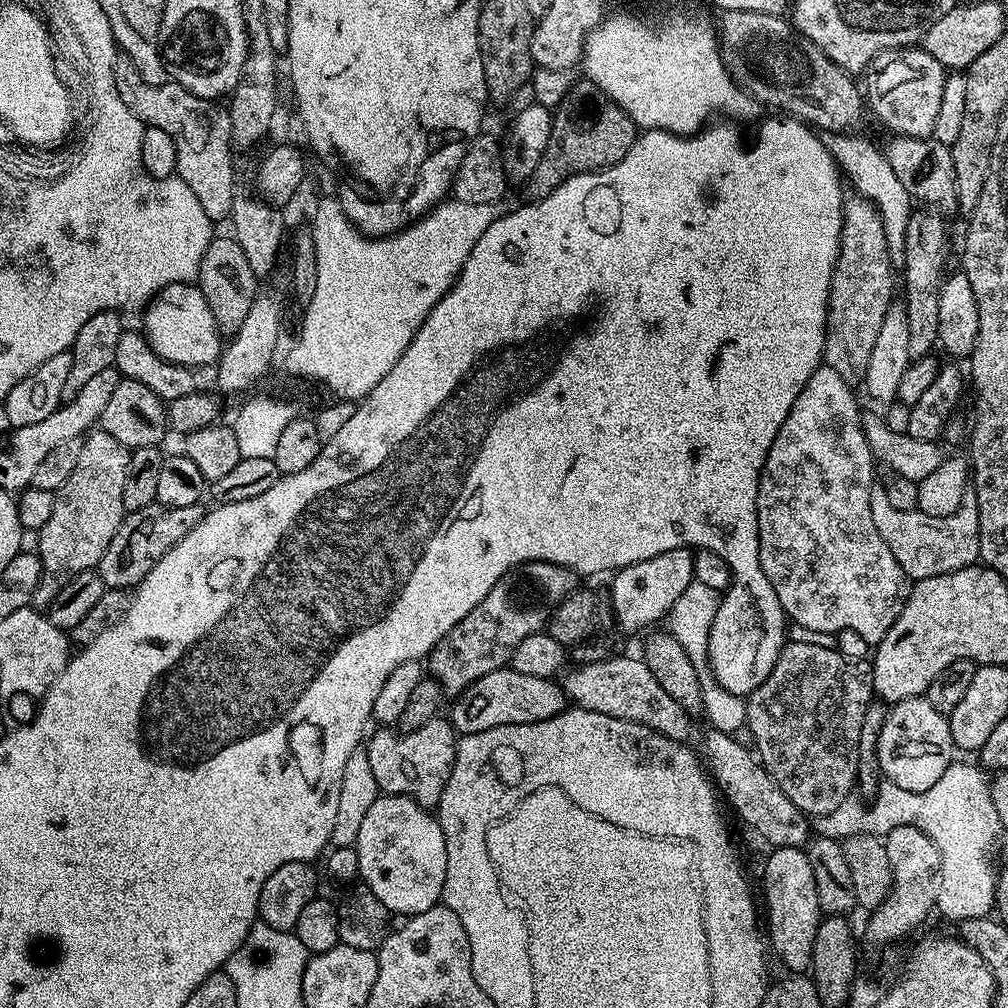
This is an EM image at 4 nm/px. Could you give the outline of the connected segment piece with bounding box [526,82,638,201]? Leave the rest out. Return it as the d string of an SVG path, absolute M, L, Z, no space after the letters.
M591 82L573 83L561 104L552 112L552 133L534 172L526 183L527 199L545 200L562 182L583 172L600 172L626 158L637 138L638 129L620 105L609 100L606 93Z

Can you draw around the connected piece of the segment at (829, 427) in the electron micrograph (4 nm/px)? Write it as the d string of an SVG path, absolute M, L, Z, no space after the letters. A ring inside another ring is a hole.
M821 366L814 370L814 374L810 374L810 382L806 382L790 414L786 414L786 422L782 422L772 448L766 454L766 462L758 482L758 554L762 570L766 578L770 578L770 586L774 586L774 594L778 594L778 602L783 606L784 615L791 623L793 620L794 623L801 624L808 632L837 634L842 630L854 630L855 633L862 634L869 646L875 646L882 638L886 638L890 626L894 626L898 614L902 614L902 606L910 591L910 581L902 566L898 566L898 558L890 554L890 546L882 542L882 534L878 534L874 518L870 518L870 498L874 494L874 461L870 446L866 442L860 404L852 392L855 392L853 385L844 380L838 370Z

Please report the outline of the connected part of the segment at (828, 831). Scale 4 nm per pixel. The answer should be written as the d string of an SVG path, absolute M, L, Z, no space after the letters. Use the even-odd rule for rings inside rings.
M960 760L953 761L945 774L934 782L934 786L922 792L903 790L903 788L884 782L877 787L874 804L864 806L851 796L843 800L842 805L832 810L830 814L815 817L812 822L815 833L831 840L843 840L855 833L870 833L872 836L885 837L890 830L900 825L915 825L922 830L938 847L941 863L941 877L937 880L937 896L935 909L941 914L959 922L973 920L991 915L995 907L995 873L992 872L992 850L1002 829L997 810L994 808L993 796L989 790L990 782L987 775L977 766Z

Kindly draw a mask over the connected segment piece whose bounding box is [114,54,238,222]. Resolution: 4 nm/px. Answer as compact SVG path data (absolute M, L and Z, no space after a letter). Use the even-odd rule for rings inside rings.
M117 54L114 58L114 86L118 86L118 98L126 102L126 110L130 110L130 114L134 114L147 127L166 130L166 134L174 138L174 146L178 150L176 175L182 178L182 182L186 182L186 186L190 186L190 190L194 190L198 202L202 202L202 210L206 210L212 221L227 221L232 215L232 199L238 195L236 172L232 169L234 145L227 107L221 106L215 100L202 98L175 82L148 84L142 74L134 70L134 62L130 62L130 58L123 54Z

